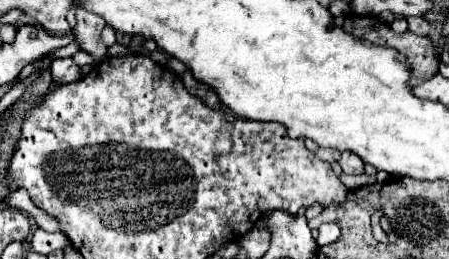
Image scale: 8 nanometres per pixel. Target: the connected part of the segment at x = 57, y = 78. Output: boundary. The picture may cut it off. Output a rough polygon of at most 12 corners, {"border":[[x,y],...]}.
{"border":[[73,59],[51,63],[53,81],[59,85],[79,79],[79,65]]}

